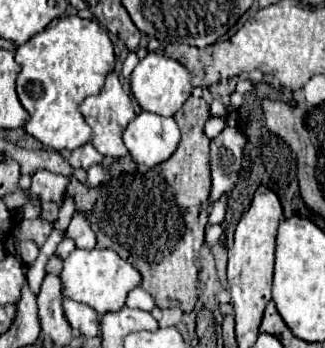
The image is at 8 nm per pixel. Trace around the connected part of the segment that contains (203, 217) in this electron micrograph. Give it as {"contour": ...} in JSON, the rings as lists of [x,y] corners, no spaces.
{"contour":[[[191,95],[173,117],[181,129],[181,143],[157,169],[121,175],[117,181],[109,179],[101,183],[97,189],[87,187],[73,177],[67,193],[75,197],[77,209],[87,213],[87,219],[97,233],[97,247],[113,247],[121,257],[129,259],[143,275],[141,287],[155,299],[159,309],[179,307],[183,313],[191,313],[197,303],[195,261],[199,245],[205,241],[209,215],[209,139],[203,133],[209,109],[199,95]]]}

